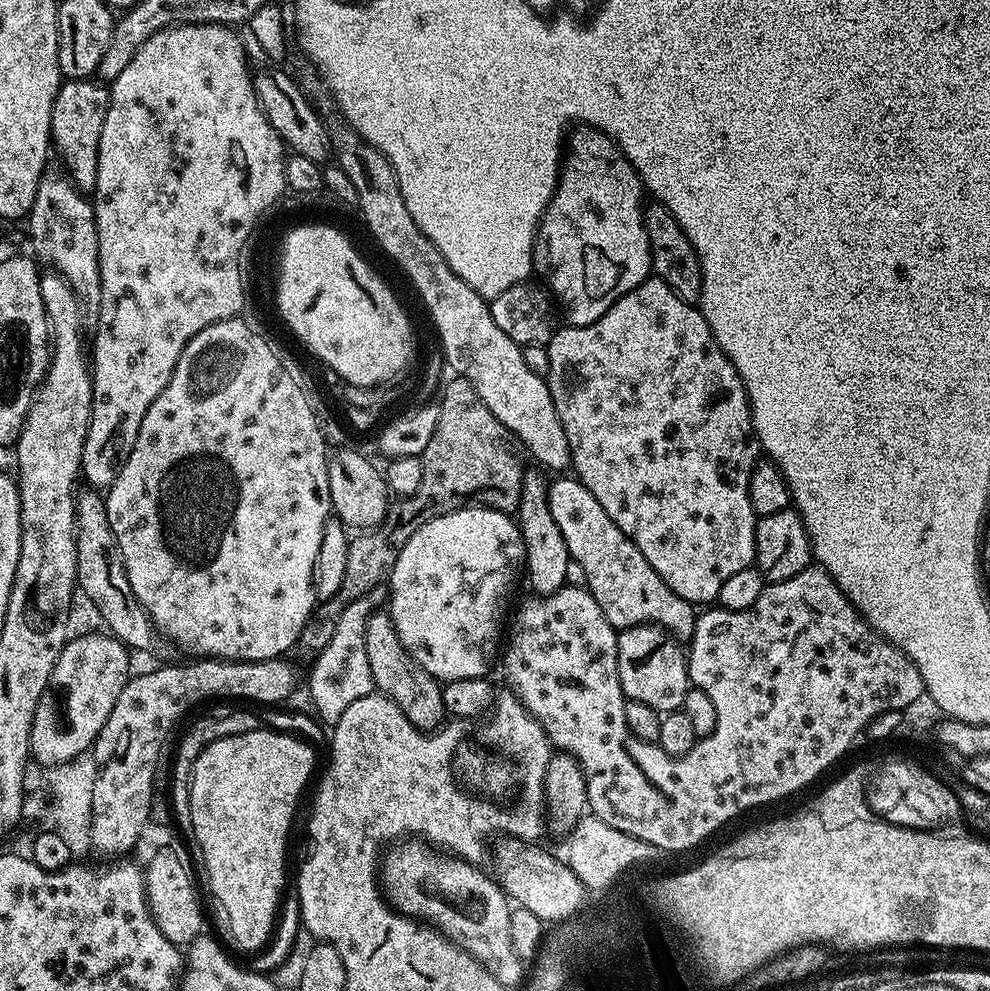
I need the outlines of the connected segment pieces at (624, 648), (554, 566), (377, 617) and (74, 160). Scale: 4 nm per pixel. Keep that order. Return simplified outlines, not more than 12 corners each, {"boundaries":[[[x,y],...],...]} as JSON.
{"boundaries":[[[645,622],[616,637],[625,697],[661,714],[683,709],[681,641]],[[524,473],[518,523],[528,584],[565,587],[570,557],[548,484]],[[387,611],[368,614],[375,691],[416,728],[445,719],[441,681],[408,653]],[[65,79],[50,140],[84,194],[96,187],[109,89]]]}

